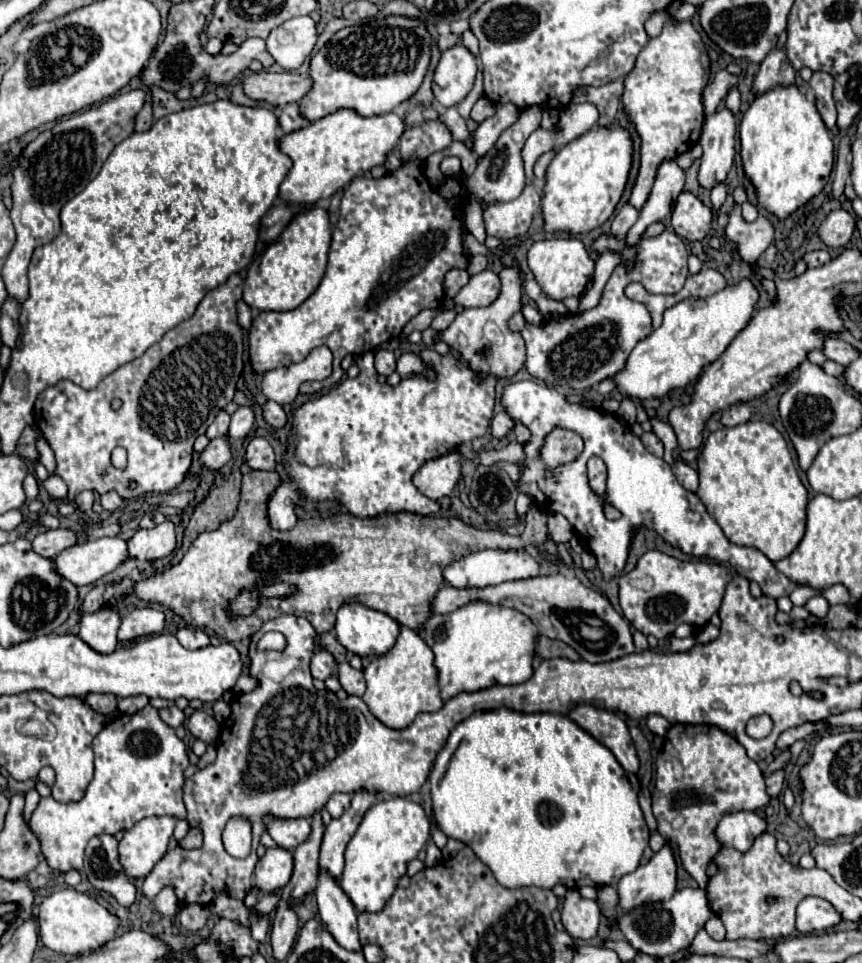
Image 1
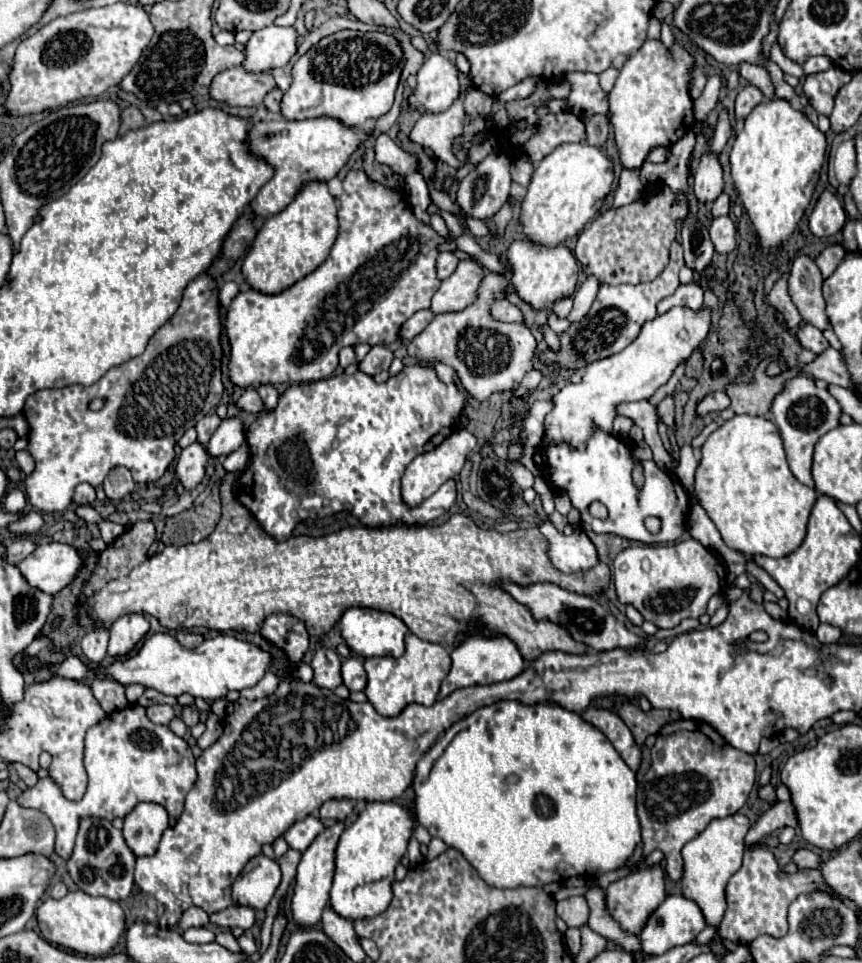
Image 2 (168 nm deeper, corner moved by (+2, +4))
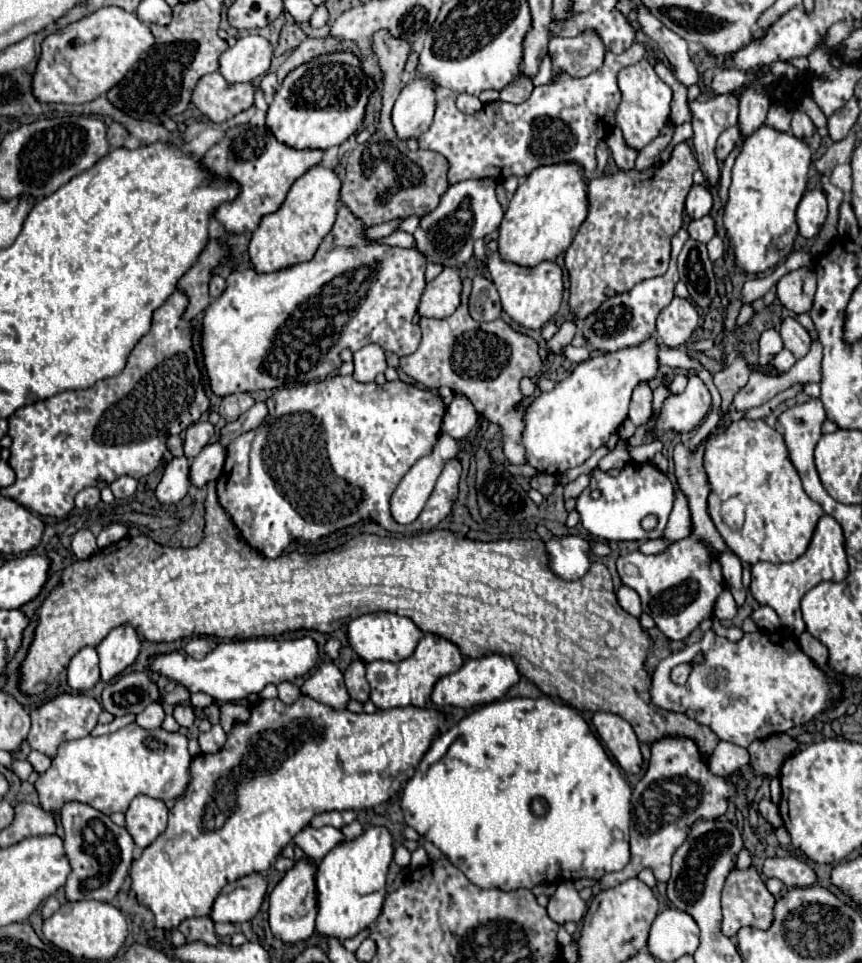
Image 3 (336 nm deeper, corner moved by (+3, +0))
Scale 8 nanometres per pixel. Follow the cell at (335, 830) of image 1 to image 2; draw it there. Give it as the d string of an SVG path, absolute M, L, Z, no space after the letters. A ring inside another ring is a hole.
M338 822L332 828L326 828L304 852L302 852L302 860L298 864L296 870L296 884L294 884L294 894L292 894L292 902L290 902L290 912L292 912L292 920L294 924L298 924L300 928L310 928L316 926L320 922L322 910L328 904L328 894L330 894L330 886L332 886L332 876L334 876L334 850L338 844L338 838L344 830L344 824Z

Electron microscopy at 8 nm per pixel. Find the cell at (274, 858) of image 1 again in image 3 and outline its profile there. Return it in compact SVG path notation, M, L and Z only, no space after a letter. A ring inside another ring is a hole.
M259 872L247 874L235 882L231 892L221 892L213 904L213 922L241 924L251 920L259 910L267 894L267 878Z

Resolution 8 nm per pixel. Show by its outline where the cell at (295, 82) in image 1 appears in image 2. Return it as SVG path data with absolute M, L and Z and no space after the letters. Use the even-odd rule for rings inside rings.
M242 66L224 70L214 76L210 96L228 106L260 106L264 96L276 88L270 72L250 74Z

